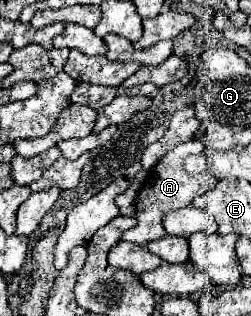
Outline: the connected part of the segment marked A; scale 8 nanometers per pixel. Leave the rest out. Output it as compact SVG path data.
M191 139L191 141L185 141L185 143L179 143L175 145L157 165L155 169L151 169L151 173L147 175L147 181L143 183L143 189L139 191L139 197L137 197L137 227L129 229L123 233L123 241L131 241L131 243L137 243L137 245L147 245L149 241L155 241L155 239L161 239L165 235L165 231L161 229L161 219L165 217L165 213L173 211L173 209L181 209L181 207L187 207L191 205L191 201L213 189L217 179L211 175L211 173L201 173L201 175L189 175L185 171L185 163L183 159L187 155L200 155L203 154L205 146L199 139Z

